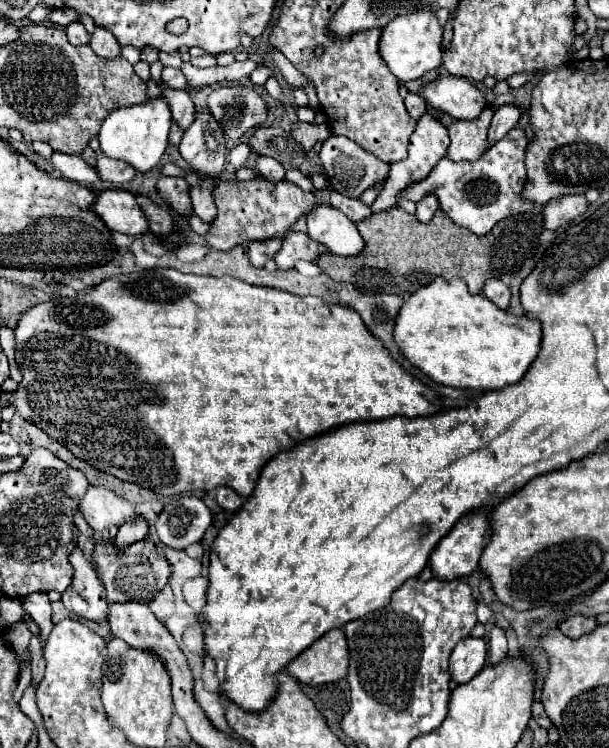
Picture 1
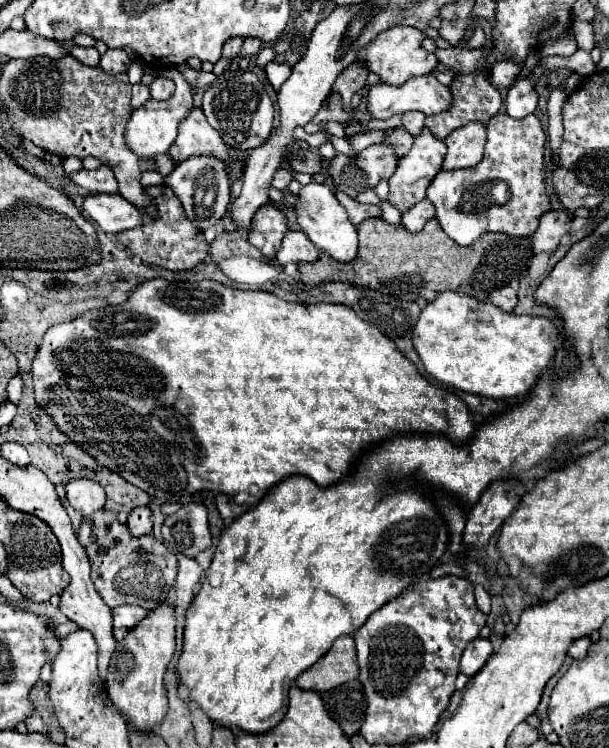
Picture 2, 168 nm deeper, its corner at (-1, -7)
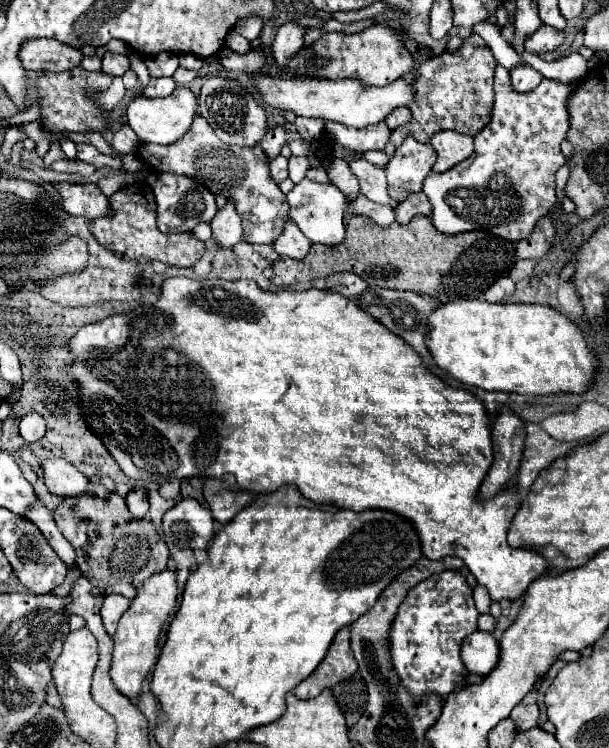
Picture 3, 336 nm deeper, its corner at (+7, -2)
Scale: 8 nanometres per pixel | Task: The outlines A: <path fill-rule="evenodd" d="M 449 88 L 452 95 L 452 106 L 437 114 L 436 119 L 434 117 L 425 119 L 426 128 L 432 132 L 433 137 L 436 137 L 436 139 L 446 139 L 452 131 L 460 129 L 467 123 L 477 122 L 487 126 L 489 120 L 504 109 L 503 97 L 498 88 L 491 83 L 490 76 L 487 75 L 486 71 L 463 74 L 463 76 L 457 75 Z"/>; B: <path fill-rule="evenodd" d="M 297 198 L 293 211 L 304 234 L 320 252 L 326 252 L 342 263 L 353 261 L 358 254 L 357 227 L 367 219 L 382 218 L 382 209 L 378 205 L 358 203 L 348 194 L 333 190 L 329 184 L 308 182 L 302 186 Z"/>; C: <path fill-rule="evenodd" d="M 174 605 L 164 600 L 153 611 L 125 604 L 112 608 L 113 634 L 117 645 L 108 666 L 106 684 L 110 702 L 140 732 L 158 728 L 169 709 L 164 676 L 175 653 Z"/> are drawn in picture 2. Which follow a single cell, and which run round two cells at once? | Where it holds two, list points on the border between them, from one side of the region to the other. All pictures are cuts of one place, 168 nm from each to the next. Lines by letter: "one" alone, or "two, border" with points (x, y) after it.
A: one
B: two, border (335, 191), (335, 198), (347, 212), (348, 219), (356, 227)
C: two, border (148, 611), (123, 639), (117, 642)

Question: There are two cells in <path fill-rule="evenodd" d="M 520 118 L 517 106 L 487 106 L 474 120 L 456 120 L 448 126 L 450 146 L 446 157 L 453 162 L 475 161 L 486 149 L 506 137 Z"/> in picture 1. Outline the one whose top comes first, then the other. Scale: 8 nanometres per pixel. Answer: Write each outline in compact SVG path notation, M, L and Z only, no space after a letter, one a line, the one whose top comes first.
M513 103L496 107L488 128L487 149L506 137L509 130L517 126L519 118L519 108L513 105Z
M487 106L474 120L456 120L448 126L450 146L446 157L453 162L475 161L487 149L487 134L494 107Z

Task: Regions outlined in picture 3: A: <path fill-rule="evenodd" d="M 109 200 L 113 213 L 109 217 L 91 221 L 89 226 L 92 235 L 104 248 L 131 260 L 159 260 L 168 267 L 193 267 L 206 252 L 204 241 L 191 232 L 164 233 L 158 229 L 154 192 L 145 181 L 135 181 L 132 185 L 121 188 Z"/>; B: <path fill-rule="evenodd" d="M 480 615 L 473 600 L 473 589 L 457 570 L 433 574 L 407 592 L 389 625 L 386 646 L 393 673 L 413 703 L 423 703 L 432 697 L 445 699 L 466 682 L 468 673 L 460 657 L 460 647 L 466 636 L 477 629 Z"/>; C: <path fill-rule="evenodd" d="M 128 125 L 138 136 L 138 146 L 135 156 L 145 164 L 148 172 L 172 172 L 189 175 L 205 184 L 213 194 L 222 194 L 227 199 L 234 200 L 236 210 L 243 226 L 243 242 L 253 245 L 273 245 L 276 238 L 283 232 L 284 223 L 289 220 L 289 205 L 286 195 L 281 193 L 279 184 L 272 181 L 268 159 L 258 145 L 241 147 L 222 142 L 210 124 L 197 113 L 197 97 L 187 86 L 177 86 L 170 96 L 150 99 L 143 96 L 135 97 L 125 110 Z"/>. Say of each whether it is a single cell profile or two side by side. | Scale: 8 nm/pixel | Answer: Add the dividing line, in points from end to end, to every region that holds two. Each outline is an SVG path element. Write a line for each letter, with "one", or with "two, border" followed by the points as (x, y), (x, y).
A: one
B: one
C: two, border (198, 114), (192, 119), (187, 130), (171, 143), (140, 143)

